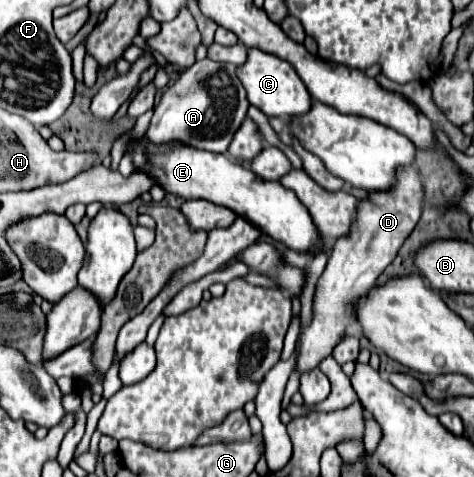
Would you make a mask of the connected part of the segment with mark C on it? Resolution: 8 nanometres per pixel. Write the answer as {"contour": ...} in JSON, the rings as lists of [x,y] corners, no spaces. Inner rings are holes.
{"contour":[[[247,49],[247,61],[237,67],[239,81],[243,83],[249,103],[261,109],[267,117],[281,117],[281,115],[303,115],[311,109],[311,95],[303,81],[299,79],[297,71],[291,67],[291,63],[277,59],[271,53],[265,53],[261,49]]]}

